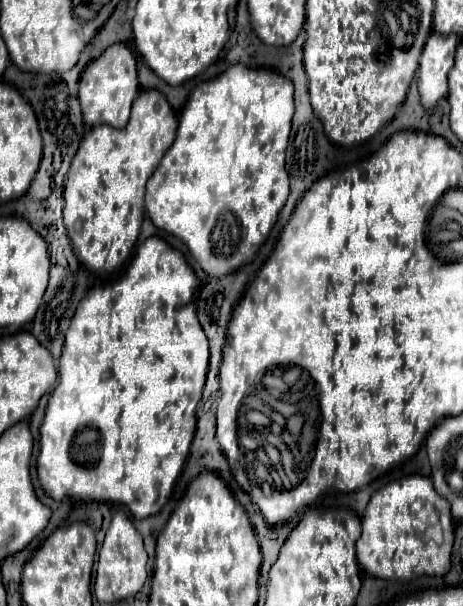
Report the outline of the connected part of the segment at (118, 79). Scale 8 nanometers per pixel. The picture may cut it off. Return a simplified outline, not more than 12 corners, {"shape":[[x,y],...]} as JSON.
{"shape":[[125,44],[91,60],[79,80],[87,126],[123,128],[139,92]]}

